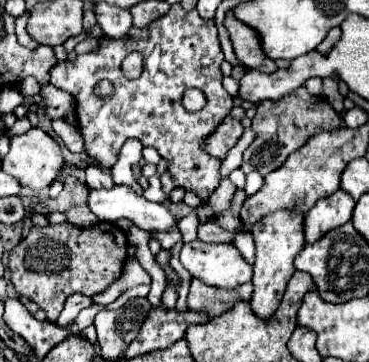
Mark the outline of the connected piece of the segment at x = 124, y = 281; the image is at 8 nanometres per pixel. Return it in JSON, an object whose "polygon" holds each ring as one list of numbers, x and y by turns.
{"polygon":[[133,259,133,263,127,267,127,273,123,277,119,277,103,295,97,295,99,297,99,303,111,303,115,301,125,289,129,287,135,287,135,285,141,285,141,283,151,283,151,277,147,275,147,271,143,271,143,267,137,263,137,259]]}

